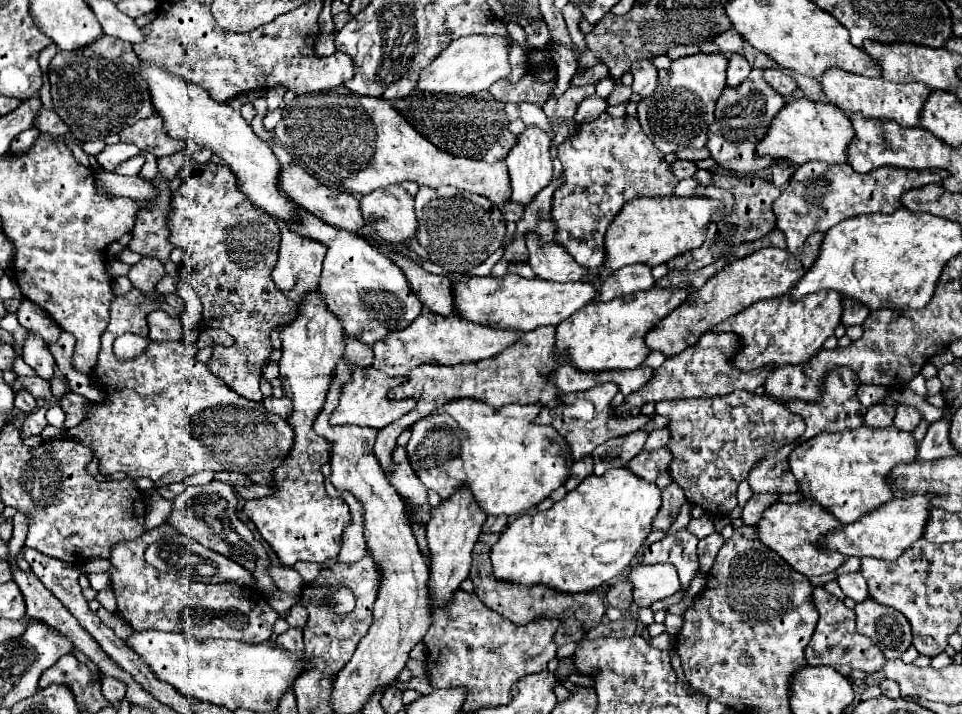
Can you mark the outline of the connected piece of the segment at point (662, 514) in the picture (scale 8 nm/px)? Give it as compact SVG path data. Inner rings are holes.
M675 481L669 483L669 485L663 489L661 495L663 495L663 503L661 503L661 509L659 509L657 517L653 519L653 531L669 529L671 523L673 523L673 519L677 517L679 507L687 501L683 489L681 489Z

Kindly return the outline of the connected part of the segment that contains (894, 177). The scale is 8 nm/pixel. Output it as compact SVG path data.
M813 161L809 165L801 165L791 177L789 185L783 189L781 197L773 203L773 213L777 217L775 227L785 235L787 251L797 255L803 249L805 239L811 233L825 233L833 225L843 219L863 215L863 213L893 213L893 209L901 207L901 193L909 189L917 189L929 183L941 183L943 173L933 173L929 169L897 169L885 167L875 169L867 175L857 175L843 165L821 165L821 161Z

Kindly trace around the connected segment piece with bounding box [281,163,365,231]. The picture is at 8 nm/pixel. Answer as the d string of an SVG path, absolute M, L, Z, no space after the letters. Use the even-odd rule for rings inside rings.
M291 163L281 169L281 189L285 189L285 193L289 193L289 197L293 197L293 201L297 201L303 209L309 209L309 213L325 219L325 223L329 225L337 225L347 231L361 231L365 227L365 221L359 209L359 201L351 193L329 189L321 185L315 177L303 171L297 163Z

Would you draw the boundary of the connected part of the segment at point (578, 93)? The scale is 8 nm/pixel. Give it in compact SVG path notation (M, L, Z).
M585 85L585 87L569 87L563 95L559 97L549 97L543 106L546 115L557 117L557 119L571 119L579 107L579 103L595 93L595 85Z

